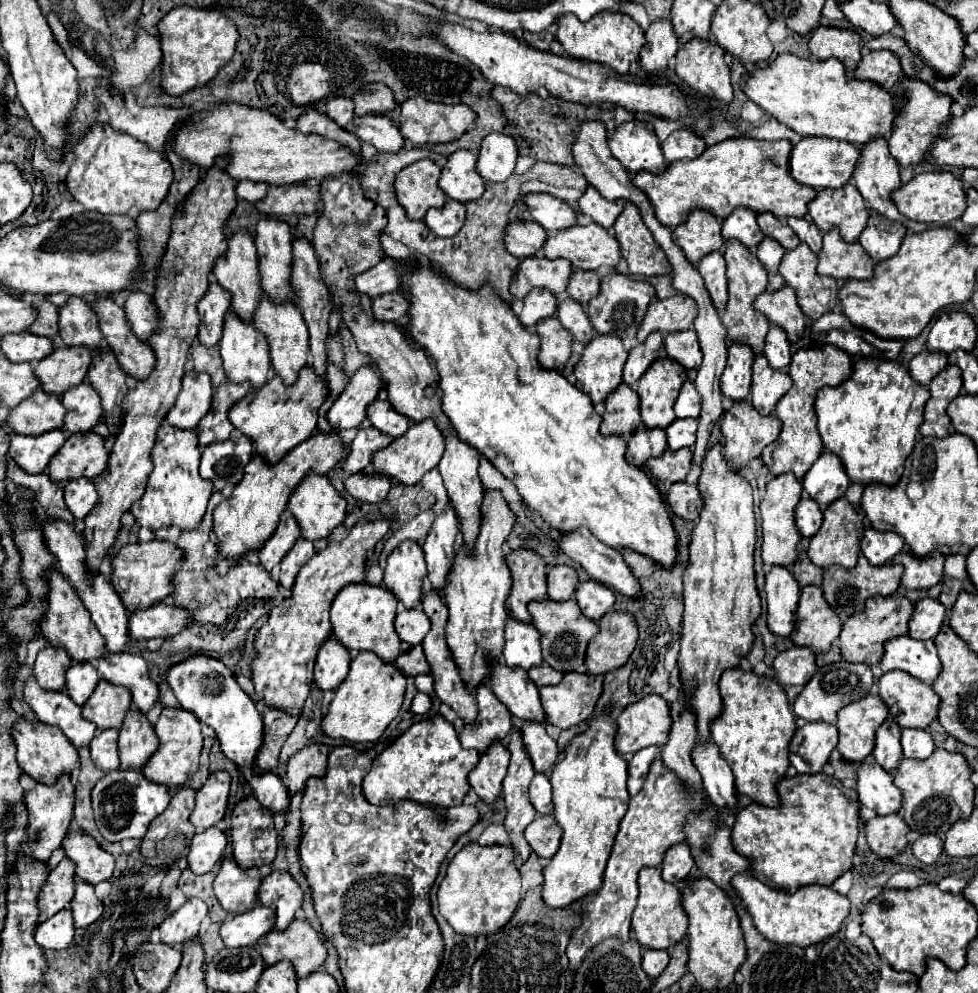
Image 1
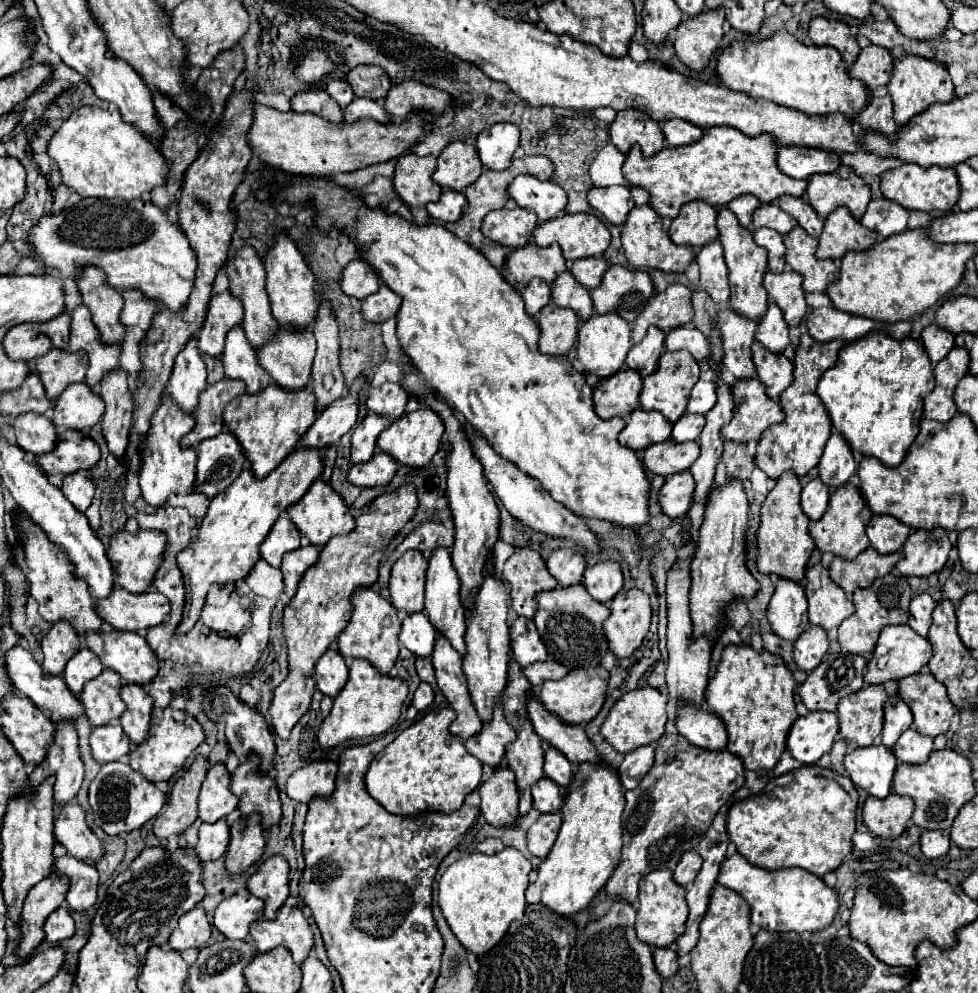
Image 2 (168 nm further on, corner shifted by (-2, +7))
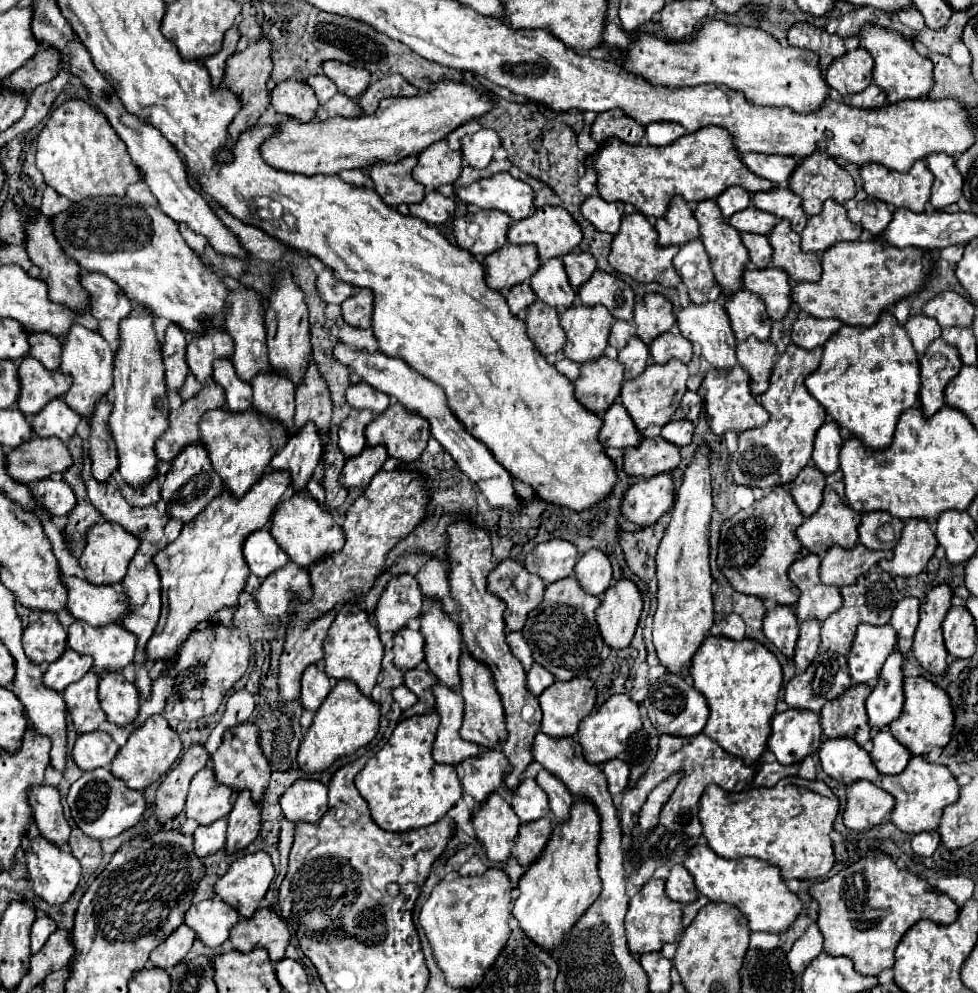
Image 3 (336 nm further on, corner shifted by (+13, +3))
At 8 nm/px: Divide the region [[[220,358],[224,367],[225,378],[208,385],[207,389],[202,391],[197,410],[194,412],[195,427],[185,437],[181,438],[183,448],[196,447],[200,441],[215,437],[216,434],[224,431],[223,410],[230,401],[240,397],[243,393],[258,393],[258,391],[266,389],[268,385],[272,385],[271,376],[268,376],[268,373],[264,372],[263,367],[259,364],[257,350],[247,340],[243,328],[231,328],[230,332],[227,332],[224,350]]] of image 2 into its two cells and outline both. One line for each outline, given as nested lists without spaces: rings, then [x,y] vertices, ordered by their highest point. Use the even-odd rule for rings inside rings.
[[[231,328],[227,332],[223,353],[220,355],[225,378],[244,382],[246,392],[258,393],[272,385],[271,376],[259,364],[257,350],[249,343],[243,328]]]
[[[224,378],[208,385],[199,396],[197,410],[194,412],[195,427],[181,438],[183,448],[196,447],[200,441],[224,431],[223,410],[230,401],[243,393],[246,393],[246,386],[239,379]]]

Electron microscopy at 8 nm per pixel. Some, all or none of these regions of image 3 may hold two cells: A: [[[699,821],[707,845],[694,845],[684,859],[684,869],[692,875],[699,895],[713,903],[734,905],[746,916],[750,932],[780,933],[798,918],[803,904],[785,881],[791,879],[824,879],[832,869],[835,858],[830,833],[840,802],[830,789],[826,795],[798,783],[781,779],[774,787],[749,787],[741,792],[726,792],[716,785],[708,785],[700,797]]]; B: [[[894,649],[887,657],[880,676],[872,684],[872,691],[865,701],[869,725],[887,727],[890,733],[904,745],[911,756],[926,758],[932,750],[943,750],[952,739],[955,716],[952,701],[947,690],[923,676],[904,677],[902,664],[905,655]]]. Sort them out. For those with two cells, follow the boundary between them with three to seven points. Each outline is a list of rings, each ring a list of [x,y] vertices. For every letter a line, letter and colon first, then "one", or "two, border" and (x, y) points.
A: two, border (707, 845), (724, 858), (749, 855), (766, 860), (779, 870), (784, 881)
B: two, border (905, 677), (902, 681), (904, 695), (902, 712), (887, 726)

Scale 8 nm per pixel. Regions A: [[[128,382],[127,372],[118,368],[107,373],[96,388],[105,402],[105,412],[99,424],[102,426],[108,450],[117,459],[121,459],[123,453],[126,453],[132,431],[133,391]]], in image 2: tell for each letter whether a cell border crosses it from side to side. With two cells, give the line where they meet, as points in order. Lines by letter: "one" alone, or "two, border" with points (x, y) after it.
A: one

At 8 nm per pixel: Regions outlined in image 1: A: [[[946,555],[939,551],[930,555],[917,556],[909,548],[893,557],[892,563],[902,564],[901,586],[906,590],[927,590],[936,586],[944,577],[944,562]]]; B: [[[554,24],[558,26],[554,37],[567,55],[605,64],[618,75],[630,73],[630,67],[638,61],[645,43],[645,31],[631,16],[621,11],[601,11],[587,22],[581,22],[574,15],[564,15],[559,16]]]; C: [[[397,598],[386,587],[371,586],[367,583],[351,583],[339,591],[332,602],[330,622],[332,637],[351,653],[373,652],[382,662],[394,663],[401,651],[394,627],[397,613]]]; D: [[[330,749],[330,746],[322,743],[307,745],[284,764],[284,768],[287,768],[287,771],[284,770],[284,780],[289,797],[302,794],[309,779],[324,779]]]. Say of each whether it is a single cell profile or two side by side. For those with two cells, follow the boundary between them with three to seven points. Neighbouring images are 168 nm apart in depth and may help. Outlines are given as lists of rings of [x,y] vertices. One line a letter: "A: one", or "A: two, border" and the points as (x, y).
A: one
B: one
C: one
D: one

